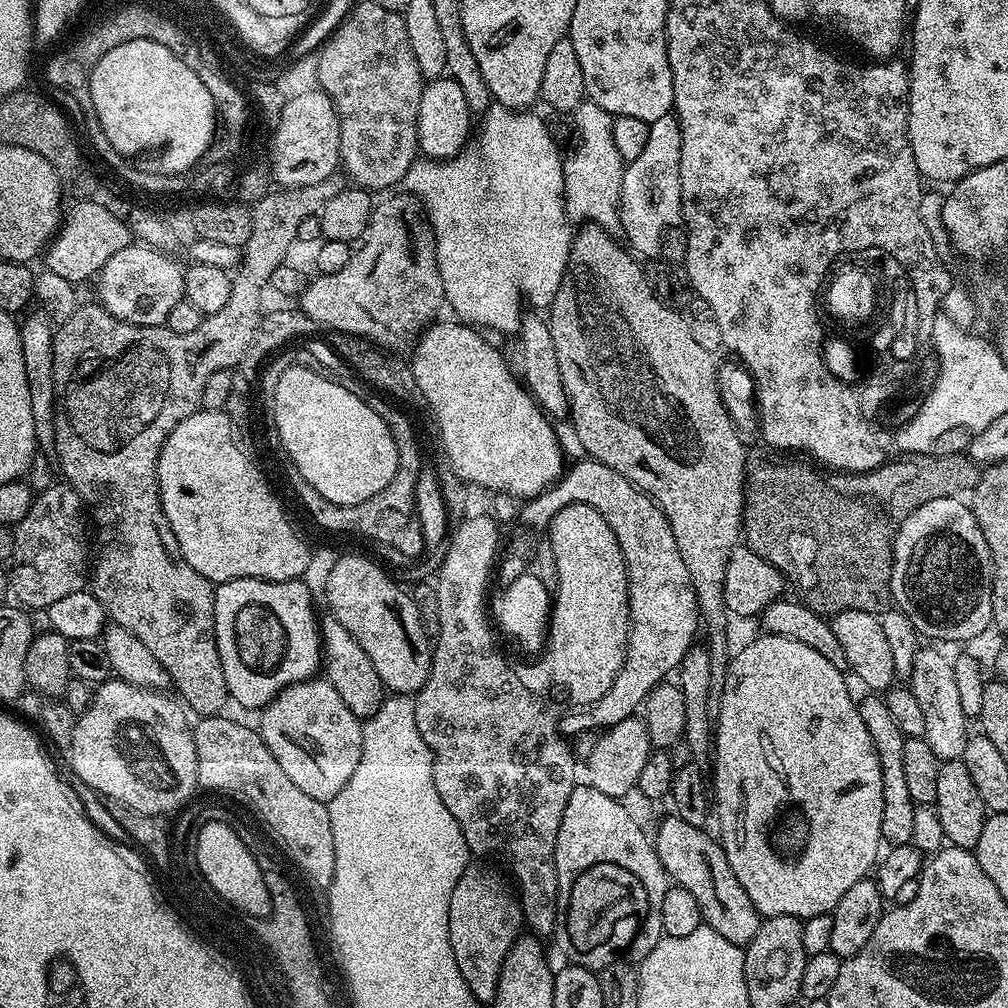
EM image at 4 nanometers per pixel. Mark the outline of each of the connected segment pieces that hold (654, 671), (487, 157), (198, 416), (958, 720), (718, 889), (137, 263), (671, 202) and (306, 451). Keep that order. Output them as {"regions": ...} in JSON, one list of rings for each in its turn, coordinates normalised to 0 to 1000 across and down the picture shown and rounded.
{"regions":[[[[586,454],[572,455],[551,480],[547,480],[540,488],[521,495],[519,497],[520,505],[518,503],[515,505],[514,512],[515,515],[520,515],[526,523],[540,526],[544,524],[547,516],[559,503],[569,499],[587,502],[604,519],[605,525],[608,526],[609,532],[616,542],[620,565],[623,568],[626,623],[623,631],[622,651],[605,683],[597,688],[595,694],[589,695],[575,704],[579,706],[571,706],[568,710],[555,711],[554,725],[561,732],[588,724],[602,724],[613,720],[613,716],[617,716],[621,712],[631,710],[633,703],[644,688],[654,679],[660,678],[666,672],[663,671],[666,667],[668,670],[674,664],[677,653],[688,641],[689,635],[687,634],[690,631],[690,622],[693,624],[696,619],[694,605],[690,602],[687,574],[681,565],[681,558],[677,558],[677,550],[673,550],[673,538],[665,526],[665,518],[657,510],[657,506],[652,500],[640,488],[630,484],[624,476],[617,474],[617,470],[613,470],[613,466],[605,466],[605,462]]],[[[489,102],[483,111],[479,112],[477,121],[474,123],[474,131],[476,127],[476,144],[473,147],[465,146],[463,149],[456,152],[455,155],[448,156],[447,159],[441,159],[439,161],[435,159],[426,159],[424,157],[414,157],[413,160],[407,165],[407,169],[402,173],[399,180],[399,187],[402,191],[408,192],[421,203],[421,212],[425,216],[425,222],[429,225],[429,230],[433,234],[433,267],[437,269],[437,275],[438,276],[438,288],[440,289],[440,301],[446,307],[448,305],[448,310],[453,318],[459,319],[465,323],[471,323],[476,327],[484,327],[480,325],[489,325],[492,329],[508,329],[508,331],[515,330],[516,328],[516,315],[518,313],[518,305],[516,306],[516,286],[518,289],[524,293],[524,298],[529,307],[540,308],[547,303],[548,297],[554,292],[554,284],[558,280],[560,275],[560,269],[563,263],[563,253],[567,251],[567,239],[569,237],[569,226],[568,223],[564,221],[563,212],[560,210],[560,190],[559,190],[559,165],[560,160],[558,158],[558,151],[552,148],[552,143],[548,140],[548,135],[544,132],[543,127],[540,125],[539,121],[535,119],[532,115],[527,115],[529,112],[524,109],[509,109],[507,107],[499,107],[497,103]]],[[[195,407],[188,411],[165,435],[159,447],[155,473],[159,483],[161,506],[169,526],[177,534],[181,554],[200,569],[200,573],[217,581],[229,575],[297,575],[303,569],[310,552],[306,540],[290,525],[276,493],[270,489],[264,473],[258,469],[251,453],[232,442],[229,434],[229,417],[226,411]]],[[[921,641],[925,643],[910,642],[907,649],[907,657],[903,668],[903,682],[907,692],[911,692],[911,701],[915,703],[915,709],[919,716],[919,724],[916,731],[919,736],[923,736],[923,744],[927,744],[927,748],[933,755],[950,754],[953,753],[958,744],[958,736],[962,729],[962,711],[954,708],[954,696],[950,689],[950,677],[946,677],[946,665],[944,664],[945,656],[939,655],[935,648],[932,647],[932,642]]],[[[663,808],[652,819],[651,829],[649,825],[649,840],[664,874],[672,881],[685,883],[685,888],[692,891],[695,914],[712,923],[720,935],[741,938],[748,927],[752,927],[756,910],[744,895],[740,883],[736,883],[736,875],[728,871],[717,837],[709,828],[701,829],[700,826],[698,821],[685,819],[685,815],[677,815],[677,812]]],[[[132,240],[117,248],[97,272],[99,278],[98,301],[110,313],[121,319],[137,323],[166,322],[169,308],[183,297],[183,266],[175,263],[162,249]]],[[[664,113],[646,120],[645,137],[641,137],[641,149],[633,157],[622,160],[617,177],[614,225],[619,226],[618,237],[632,255],[651,256],[655,251],[655,237],[666,222],[674,223],[675,208],[675,150],[677,133],[670,114]]],[[[290,364],[284,368],[284,371],[276,378],[276,383],[268,391],[270,397],[270,417],[274,420],[274,433],[278,436],[278,440],[282,443],[282,448],[287,452],[289,463],[294,464],[296,470],[300,472],[304,479],[312,482],[312,486],[315,486],[316,490],[325,494],[327,498],[351,500],[363,498],[367,494],[371,494],[371,490],[375,490],[375,486],[379,486],[387,478],[387,474],[391,474],[393,463],[395,462],[395,446],[391,435],[387,431],[387,427],[383,423],[383,419],[379,419],[379,415],[375,415],[375,411],[369,406],[368,400],[353,390],[353,387],[339,383],[335,379],[326,377],[317,369],[312,367]]]]}

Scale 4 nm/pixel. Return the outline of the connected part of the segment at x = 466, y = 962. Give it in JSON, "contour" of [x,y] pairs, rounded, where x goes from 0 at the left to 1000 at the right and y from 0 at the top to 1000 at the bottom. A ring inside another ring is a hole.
{"contour":[[[466,859],[458,871],[454,871],[454,879],[450,879],[444,896],[444,926],[450,954],[454,954],[454,962],[462,978],[466,978],[466,986],[481,997],[492,989],[493,972],[502,946],[515,932],[520,919],[519,900],[511,884],[505,881],[496,868]]]}

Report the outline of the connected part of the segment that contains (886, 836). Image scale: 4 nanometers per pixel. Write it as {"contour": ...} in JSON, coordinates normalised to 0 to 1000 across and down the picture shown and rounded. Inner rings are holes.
{"contour":[[[857,689],[861,690],[852,691],[851,701],[859,725],[863,727],[863,732],[867,736],[871,756],[875,760],[875,827],[873,832],[881,839],[904,837],[907,804],[910,798],[903,792],[903,784],[899,781],[899,768],[895,761],[895,740],[899,731],[895,728],[895,724],[891,724],[891,719],[883,709],[883,703],[880,702],[876,689]]]}

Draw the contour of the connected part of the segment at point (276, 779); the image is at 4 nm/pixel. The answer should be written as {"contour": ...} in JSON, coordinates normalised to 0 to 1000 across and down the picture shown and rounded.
{"contour":[[[223,708],[199,710],[190,718],[190,731],[194,745],[194,776],[199,783],[223,786],[243,794],[251,806],[261,808],[269,814],[270,821],[286,836],[291,849],[309,865],[315,874],[322,874],[329,865],[331,826],[327,823],[327,808],[324,797],[308,792],[296,784],[292,776],[276,760],[276,752],[268,748],[264,736],[253,721],[245,722]]]}

